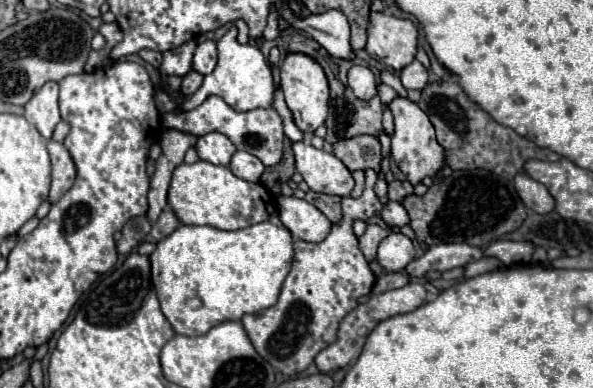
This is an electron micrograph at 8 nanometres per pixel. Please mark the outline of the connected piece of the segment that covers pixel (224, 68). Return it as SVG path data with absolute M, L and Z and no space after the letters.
M230 26L228 32L218 40L218 64L212 74L204 76L202 86L198 88L196 94L192 94L181 109L188 112L198 108L208 96L220 96L230 108L238 112L250 112L256 108L270 108L272 98L274 98L274 80L272 80L272 70L258 50L258 46L252 44L240 44L236 40L236 26Z

